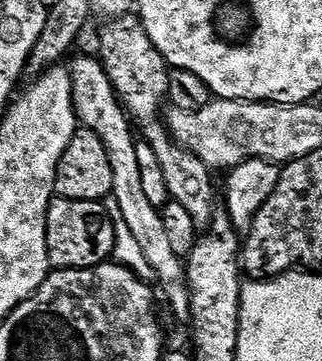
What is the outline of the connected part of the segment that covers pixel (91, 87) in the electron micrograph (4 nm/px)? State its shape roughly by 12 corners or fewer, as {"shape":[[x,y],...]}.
{"shape":[[97,56],[68,70],[74,111],[112,163],[113,204],[189,326],[183,258],[141,190],[136,133]]}

